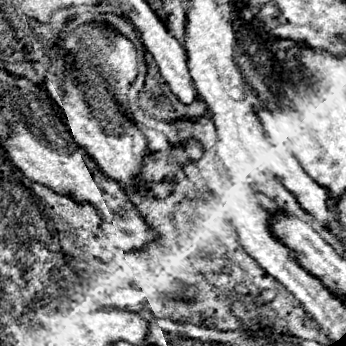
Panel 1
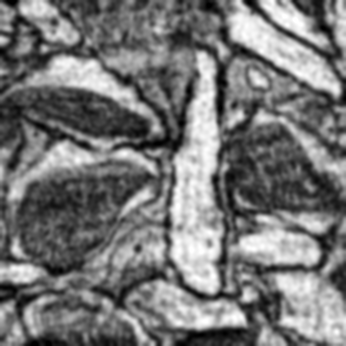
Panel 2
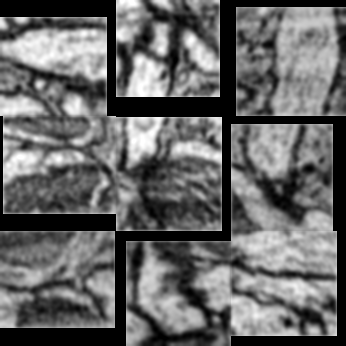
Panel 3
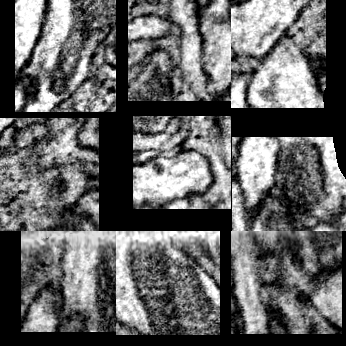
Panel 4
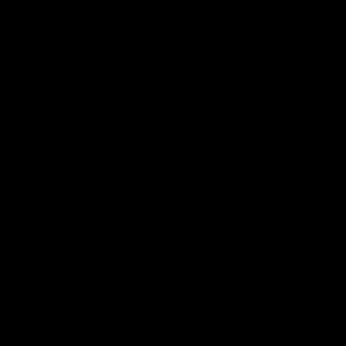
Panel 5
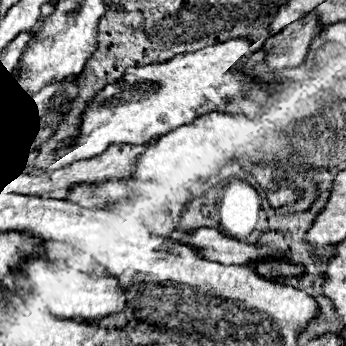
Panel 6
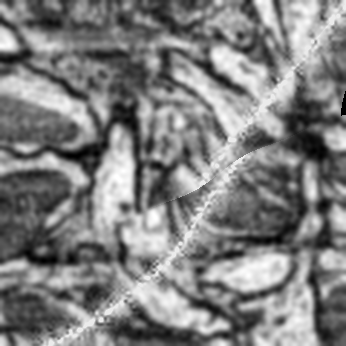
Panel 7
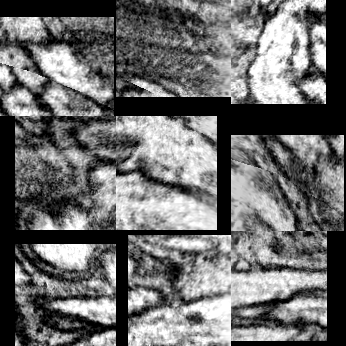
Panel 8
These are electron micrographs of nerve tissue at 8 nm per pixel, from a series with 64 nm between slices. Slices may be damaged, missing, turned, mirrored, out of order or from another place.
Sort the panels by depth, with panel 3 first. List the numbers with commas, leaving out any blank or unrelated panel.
3, 2, 7, 4, 1, 8, 6

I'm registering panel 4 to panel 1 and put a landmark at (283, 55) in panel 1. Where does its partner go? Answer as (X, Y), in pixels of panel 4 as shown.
(307, 209)

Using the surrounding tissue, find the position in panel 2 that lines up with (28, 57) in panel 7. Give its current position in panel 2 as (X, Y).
(98, 52)

